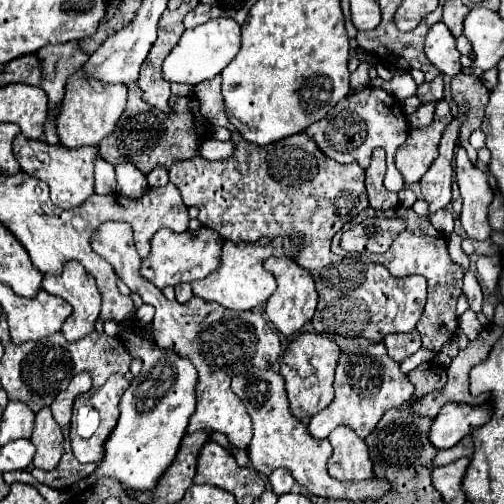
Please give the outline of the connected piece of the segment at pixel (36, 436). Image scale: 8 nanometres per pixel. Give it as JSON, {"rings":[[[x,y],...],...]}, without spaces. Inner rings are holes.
{"rings":[[[44,407],[38,415],[36,415],[36,423],[34,423],[34,431],[30,441],[36,447],[36,457],[34,457],[34,467],[44,469],[44,471],[52,471],[62,457],[62,445],[64,445],[64,437],[62,437],[62,429],[60,425],[54,421],[52,411],[48,407]]]}

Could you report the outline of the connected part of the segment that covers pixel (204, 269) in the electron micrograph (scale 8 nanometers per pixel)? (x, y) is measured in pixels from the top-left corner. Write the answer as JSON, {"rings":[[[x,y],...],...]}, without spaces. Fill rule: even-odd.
{"rings":[[[200,227],[198,231],[184,231],[184,233],[174,233],[172,229],[160,229],[152,237],[152,253],[148,259],[142,261],[140,273],[158,289],[164,289],[166,285],[174,287],[178,283],[204,279],[222,265],[220,251],[222,251],[222,241],[218,233],[212,233],[212,229]]]}

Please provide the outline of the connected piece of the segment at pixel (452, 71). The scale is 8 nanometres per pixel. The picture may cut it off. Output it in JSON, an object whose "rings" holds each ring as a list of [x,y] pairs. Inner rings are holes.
{"rings":[[[442,21],[430,27],[424,49],[426,49],[428,59],[440,69],[442,75],[456,77],[462,71],[460,51],[456,49],[456,39]]]}

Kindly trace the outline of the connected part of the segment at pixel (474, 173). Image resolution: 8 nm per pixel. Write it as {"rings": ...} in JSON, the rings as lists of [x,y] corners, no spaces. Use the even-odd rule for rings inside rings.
{"rings":[[[462,145],[456,153],[456,179],[458,179],[460,195],[464,199],[464,207],[460,215],[462,227],[466,229],[470,239],[484,241],[490,237],[490,225],[486,215],[494,195],[488,185],[486,173],[482,173],[476,165],[470,163]]]}

